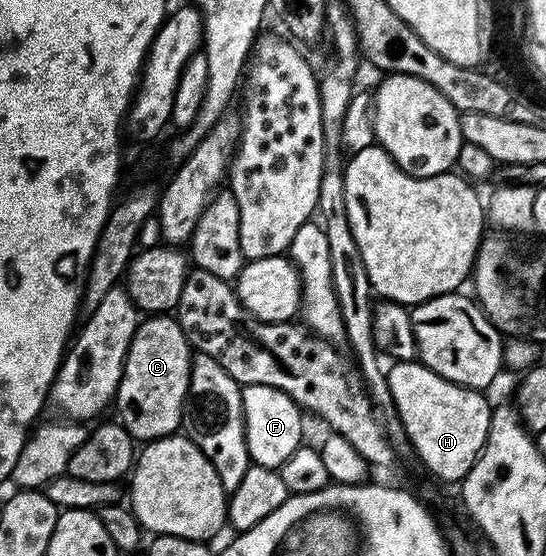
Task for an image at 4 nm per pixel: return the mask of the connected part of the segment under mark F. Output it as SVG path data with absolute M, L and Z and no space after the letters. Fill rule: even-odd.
M252 385L242 387L242 408L246 422L246 444L251 460L259 467L281 468L288 457L303 442L302 418L303 412L298 404L275 387L268 385Z

